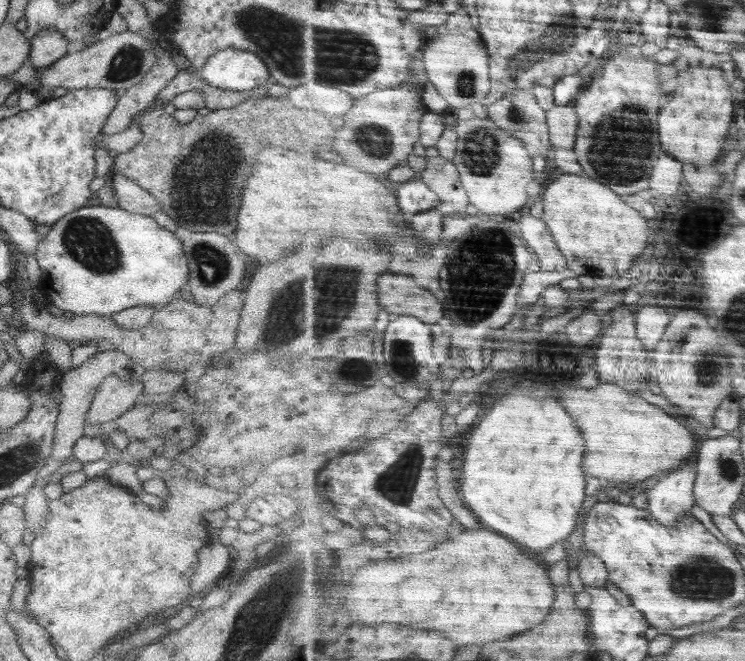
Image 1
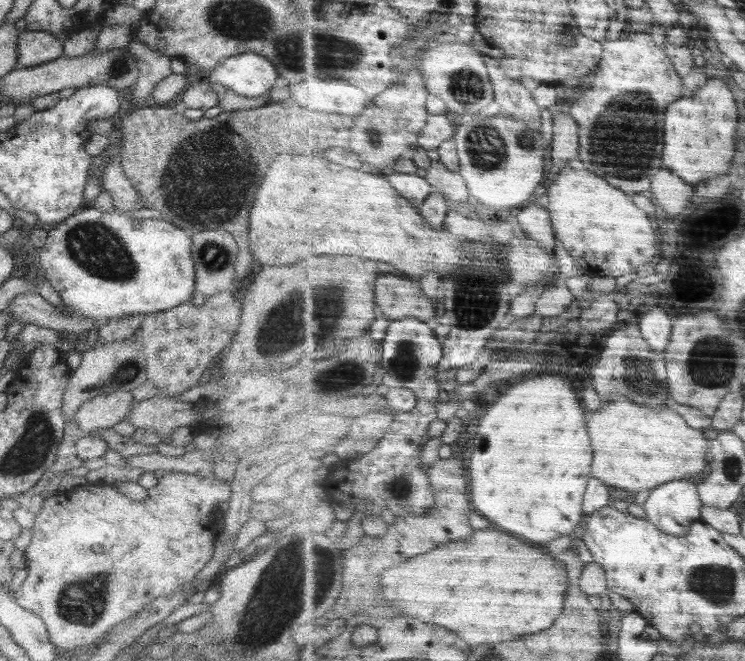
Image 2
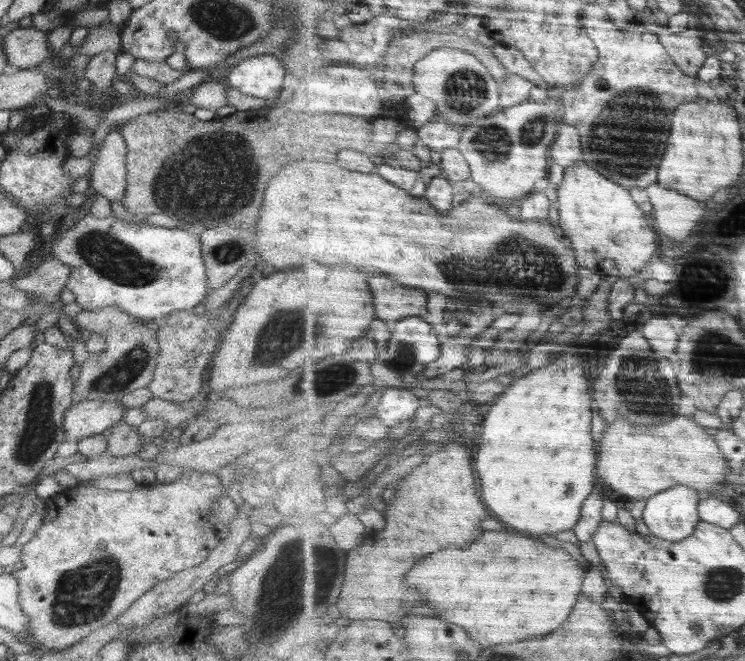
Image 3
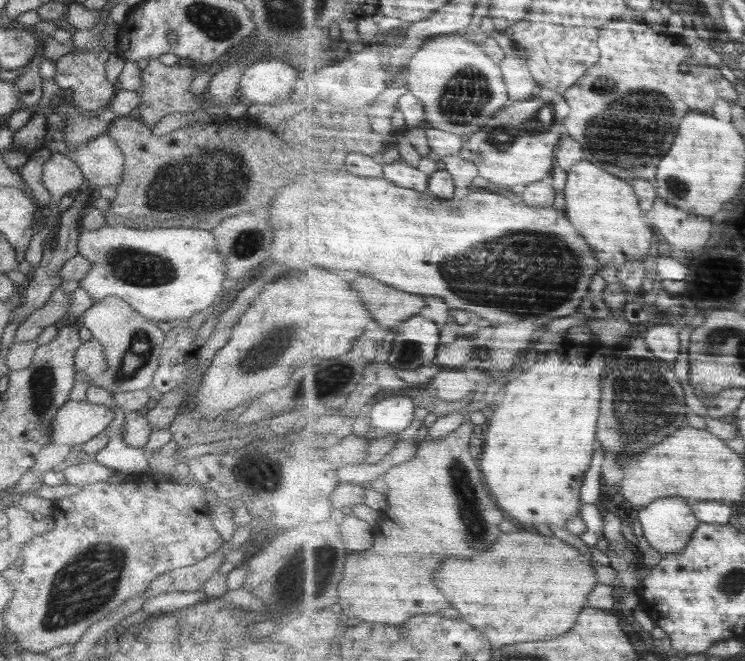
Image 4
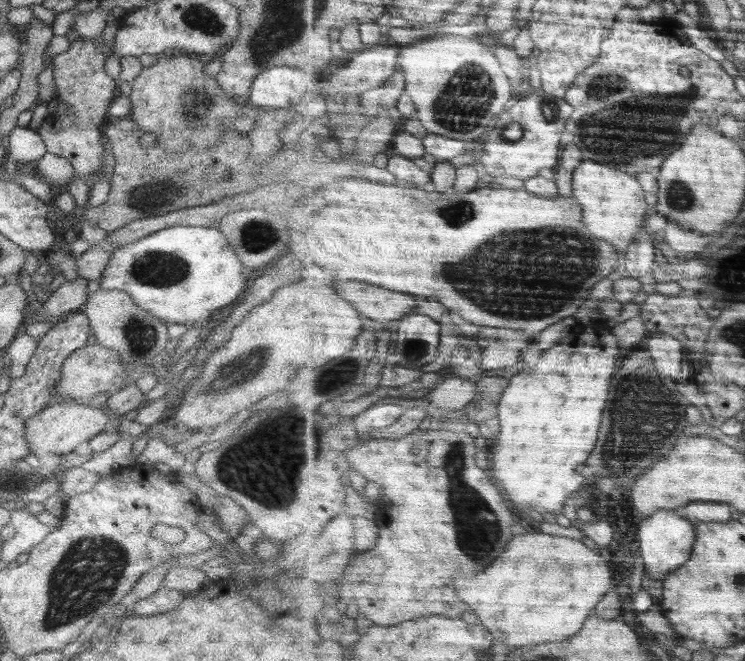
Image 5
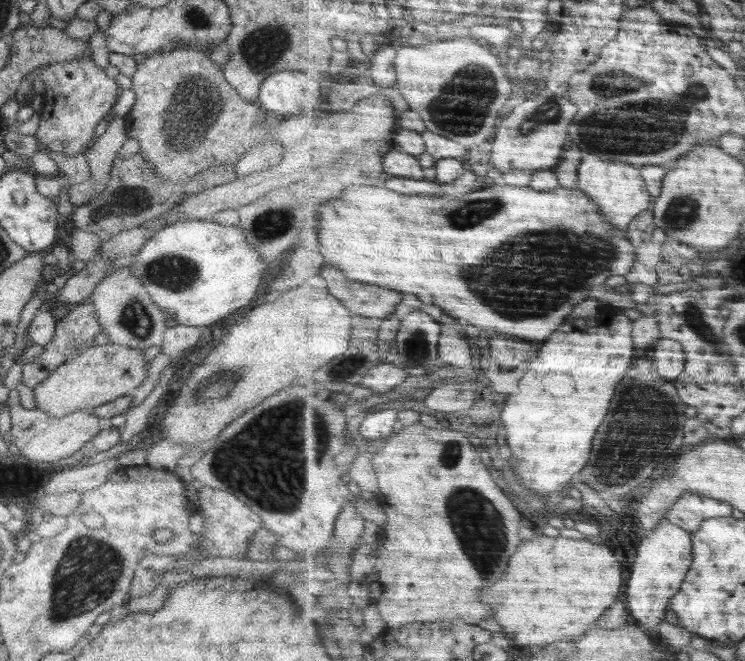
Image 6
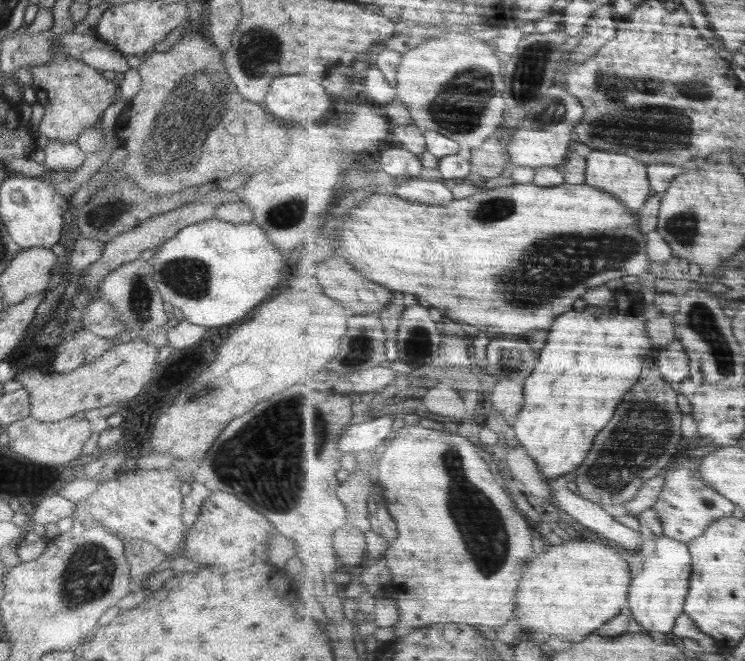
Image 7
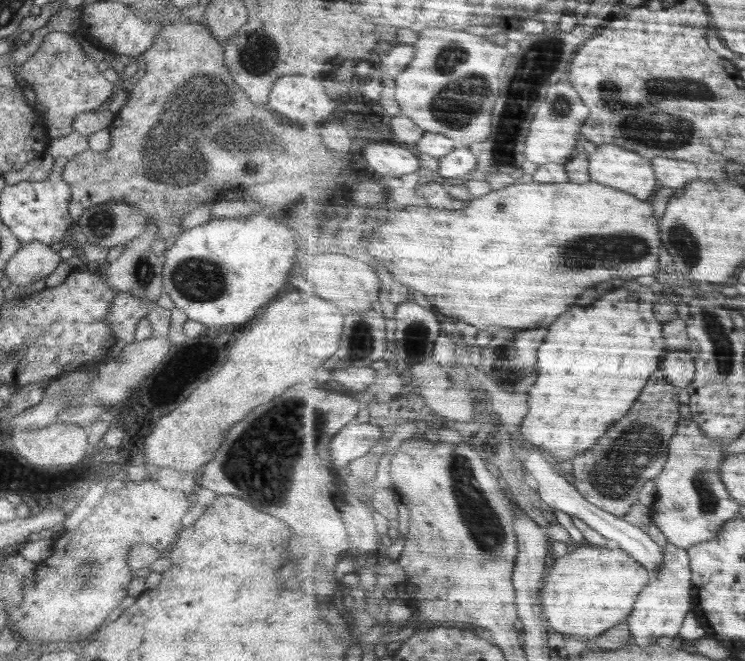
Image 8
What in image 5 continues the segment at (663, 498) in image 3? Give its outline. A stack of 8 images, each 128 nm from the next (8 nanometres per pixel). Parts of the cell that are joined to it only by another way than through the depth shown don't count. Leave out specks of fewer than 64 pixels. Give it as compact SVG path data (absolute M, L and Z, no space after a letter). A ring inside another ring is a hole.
M666 508L642 521L638 531L640 550L645 561L645 569L654 581L664 582L670 573L678 571L692 559L697 543L697 524L685 516L681 509Z

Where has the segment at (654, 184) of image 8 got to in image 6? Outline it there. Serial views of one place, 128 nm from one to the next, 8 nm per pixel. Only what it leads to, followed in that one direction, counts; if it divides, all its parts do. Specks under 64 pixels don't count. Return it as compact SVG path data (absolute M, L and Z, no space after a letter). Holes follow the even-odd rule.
M584 155L580 169L580 188L587 192L602 208L604 220L614 224L618 230L629 231L629 227L643 212L652 206L652 195L642 169L627 162L604 160L600 156Z

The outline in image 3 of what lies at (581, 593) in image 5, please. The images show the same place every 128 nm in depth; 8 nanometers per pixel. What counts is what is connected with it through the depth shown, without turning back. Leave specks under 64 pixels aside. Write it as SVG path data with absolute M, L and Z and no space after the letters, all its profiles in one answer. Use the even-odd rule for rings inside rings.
M486 532L474 546L470 548L448 548L438 554L428 556L418 564L410 574L408 582L422 592L430 606L438 610L440 618L456 622L472 632L472 636L486 644L510 644L520 640L530 640L534 636L546 636L554 630L560 630L572 616L578 594L582 594L587 570L566 549L552 548L543 541L528 536L520 536L514 532Z

